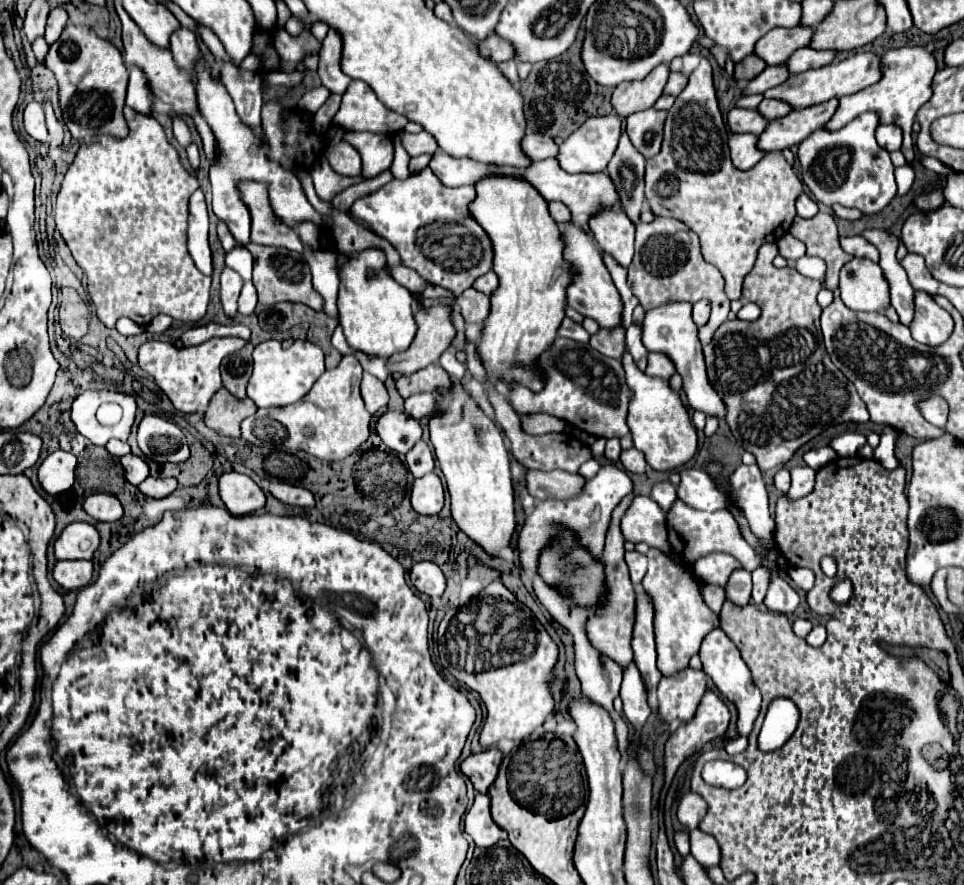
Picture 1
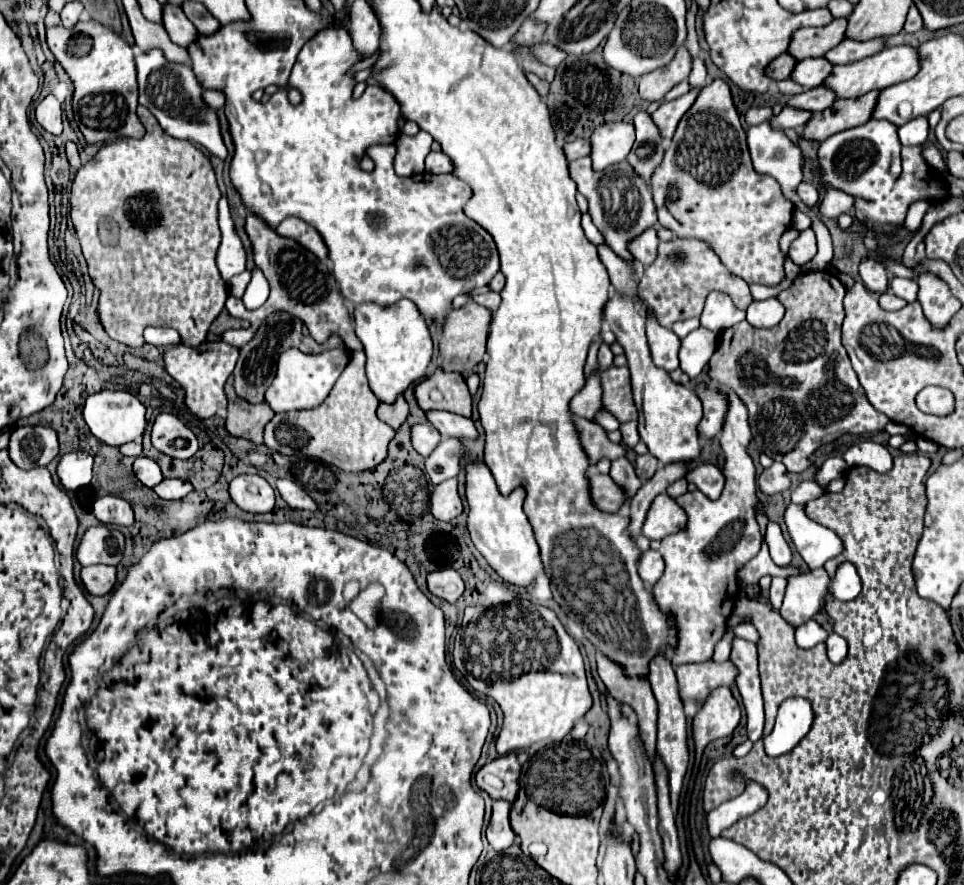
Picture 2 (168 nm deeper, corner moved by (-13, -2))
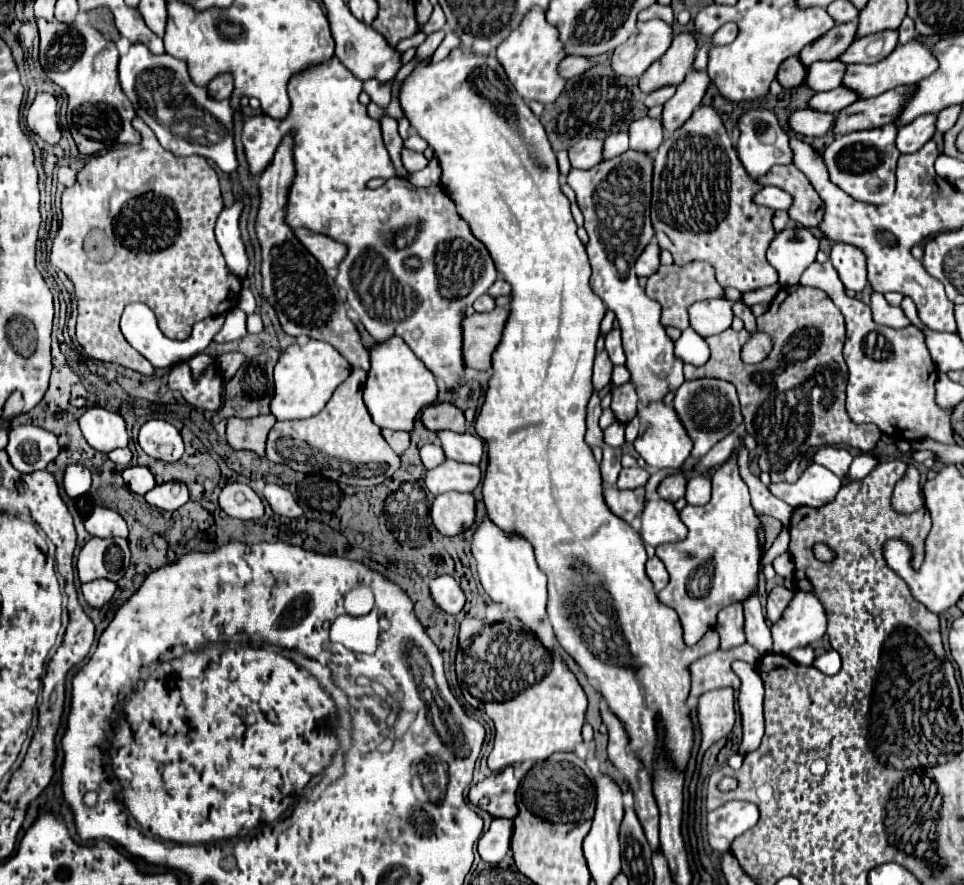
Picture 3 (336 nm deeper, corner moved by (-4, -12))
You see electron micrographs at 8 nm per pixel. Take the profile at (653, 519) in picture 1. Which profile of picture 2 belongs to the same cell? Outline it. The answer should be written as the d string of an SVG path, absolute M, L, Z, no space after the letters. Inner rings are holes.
M659 494L647 512L643 534L649 540L661 540L669 534L679 532L685 526L687 526L685 510L669 494Z

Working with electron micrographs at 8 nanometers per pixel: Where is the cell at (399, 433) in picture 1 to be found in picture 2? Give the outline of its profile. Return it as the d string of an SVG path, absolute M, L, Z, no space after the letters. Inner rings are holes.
M417 424L411 428L411 442L421 456L429 456L439 444L441 434L431 424Z

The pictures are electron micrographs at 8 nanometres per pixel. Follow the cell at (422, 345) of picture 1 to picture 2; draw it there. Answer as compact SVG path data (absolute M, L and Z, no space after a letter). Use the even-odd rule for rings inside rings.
M469 302L463 308L453 310L443 328L441 328L441 356L443 356L443 370L447 372L473 372L477 368L477 364L483 360L485 354L485 344L487 344L487 336L489 336L489 324L493 320L493 312L485 306L479 306L475 302Z

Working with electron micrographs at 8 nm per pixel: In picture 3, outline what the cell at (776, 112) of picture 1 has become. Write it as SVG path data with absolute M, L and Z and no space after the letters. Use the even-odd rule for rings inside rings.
M840 86L840 88L834 88L830 92L814 94L808 100L808 108L810 110L818 110L818 112L828 112L828 114L838 114L842 108L850 106L856 100L858 100L858 96L852 90Z

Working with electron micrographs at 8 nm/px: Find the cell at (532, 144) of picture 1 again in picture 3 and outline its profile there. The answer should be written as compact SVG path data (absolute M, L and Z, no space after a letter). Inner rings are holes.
M586 138L570 148L570 164L572 168L592 168L602 158L602 140Z

